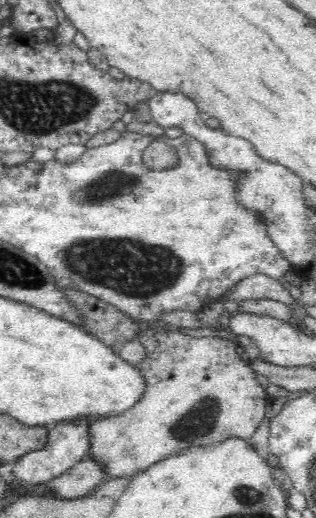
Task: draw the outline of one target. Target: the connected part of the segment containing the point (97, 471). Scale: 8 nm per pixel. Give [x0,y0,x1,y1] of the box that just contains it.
[44,456,106,497]

